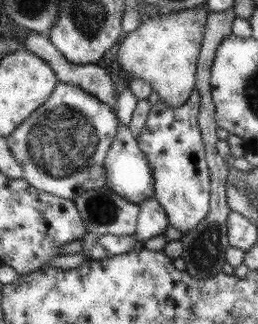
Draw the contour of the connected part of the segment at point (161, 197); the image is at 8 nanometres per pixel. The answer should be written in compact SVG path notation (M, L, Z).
M195 89L182 106L169 108L161 100L150 107L137 143L144 152L153 173L153 197L164 209L170 227L184 235L192 230L209 211L210 177L205 148L197 125L200 95Z

